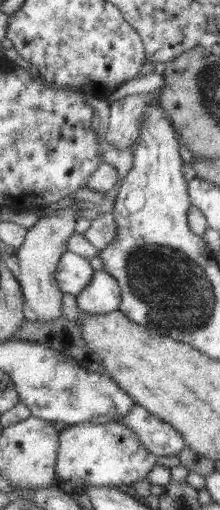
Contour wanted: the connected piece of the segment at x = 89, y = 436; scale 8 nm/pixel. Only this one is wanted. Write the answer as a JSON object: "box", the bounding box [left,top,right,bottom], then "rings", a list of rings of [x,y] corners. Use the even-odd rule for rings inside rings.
{"box":[55,419,156,491],"rings":[[[121,419],[96,424],[94,421],[68,425],[59,432],[59,447],[55,464],[57,486],[69,491],[90,486],[118,487],[147,478],[156,465],[156,456],[143,447],[138,435]]]}

